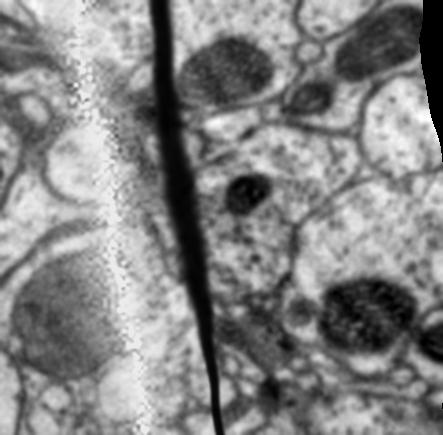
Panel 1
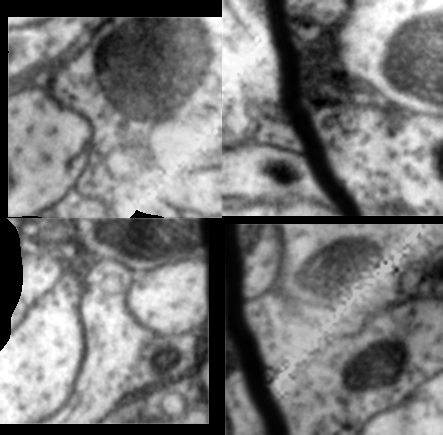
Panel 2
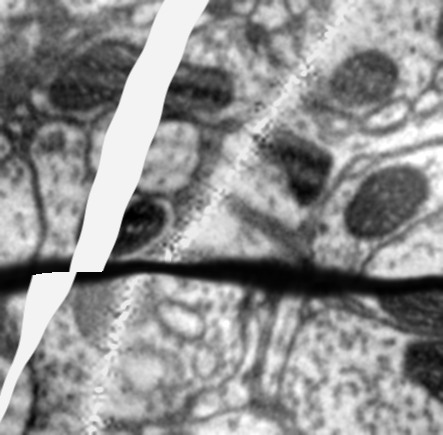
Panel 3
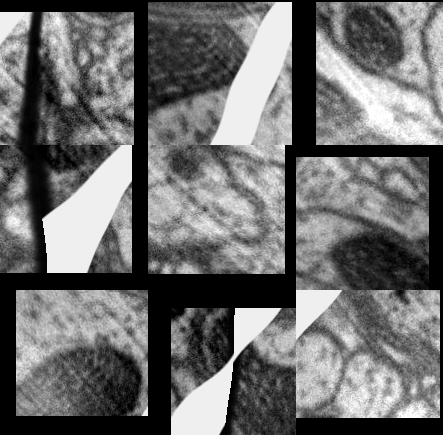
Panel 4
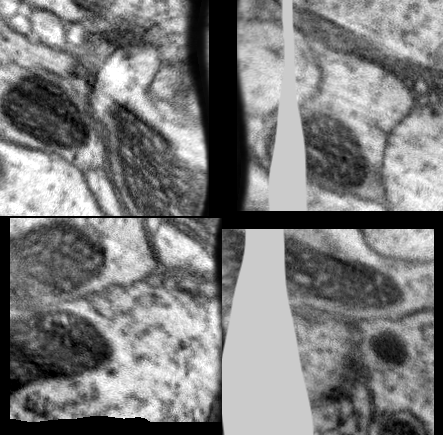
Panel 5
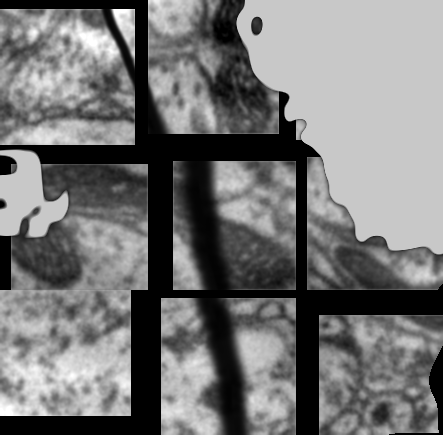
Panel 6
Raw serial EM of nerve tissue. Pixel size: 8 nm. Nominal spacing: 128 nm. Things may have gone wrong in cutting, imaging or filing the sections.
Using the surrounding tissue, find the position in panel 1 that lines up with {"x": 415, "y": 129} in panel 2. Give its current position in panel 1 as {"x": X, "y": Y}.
{"x": 335, "y": 382}

